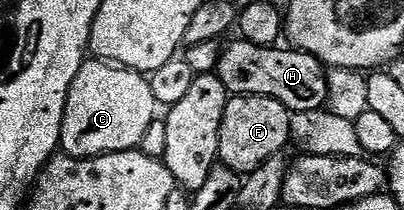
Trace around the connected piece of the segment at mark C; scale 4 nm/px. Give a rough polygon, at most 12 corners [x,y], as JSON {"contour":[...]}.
{"contour":[[86,58],[67,93],[70,159],[140,148],[159,105],[142,72]]}

